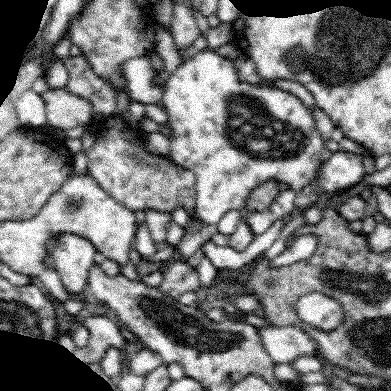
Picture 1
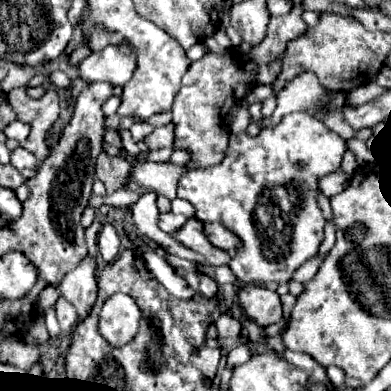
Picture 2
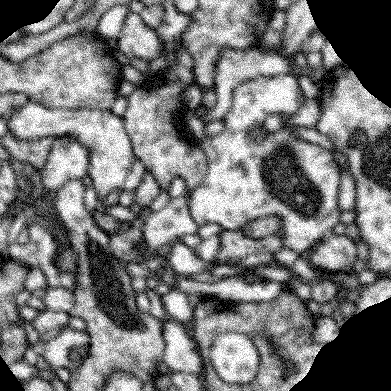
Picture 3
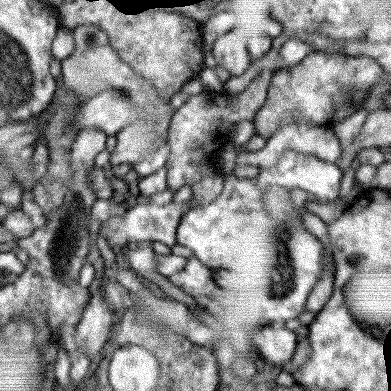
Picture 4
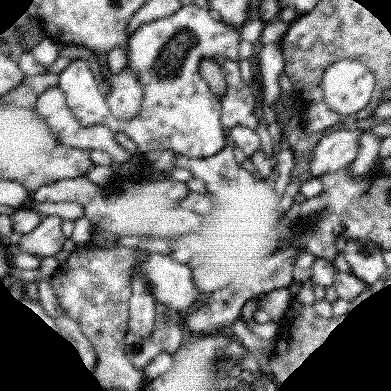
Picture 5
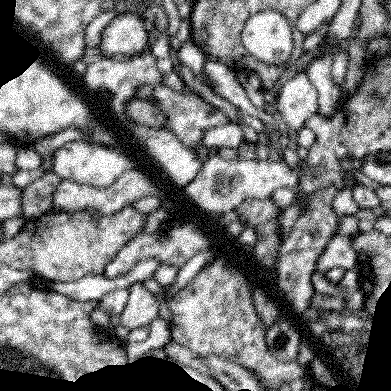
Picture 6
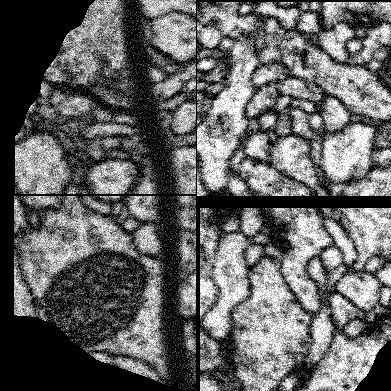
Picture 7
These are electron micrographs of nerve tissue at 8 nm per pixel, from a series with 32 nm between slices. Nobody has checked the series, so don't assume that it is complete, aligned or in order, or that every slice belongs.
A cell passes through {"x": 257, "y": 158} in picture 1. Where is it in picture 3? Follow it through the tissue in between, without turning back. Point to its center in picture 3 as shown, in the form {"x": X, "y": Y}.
{"x": 282, "y": 176}

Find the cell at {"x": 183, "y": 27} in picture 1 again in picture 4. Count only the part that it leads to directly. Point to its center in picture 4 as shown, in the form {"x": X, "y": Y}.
{"x": 383, "y": 129}

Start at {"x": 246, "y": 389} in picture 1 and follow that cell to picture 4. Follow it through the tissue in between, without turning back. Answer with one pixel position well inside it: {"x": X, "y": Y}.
{"x": 20, "y": 337}

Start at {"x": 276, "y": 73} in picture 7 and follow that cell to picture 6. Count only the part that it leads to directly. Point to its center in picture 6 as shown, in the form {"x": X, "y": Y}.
{"x": 285, "y": 197}

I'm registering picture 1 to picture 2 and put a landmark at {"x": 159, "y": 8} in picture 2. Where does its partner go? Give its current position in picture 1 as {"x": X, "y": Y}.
{"x": 30, "y": 195}

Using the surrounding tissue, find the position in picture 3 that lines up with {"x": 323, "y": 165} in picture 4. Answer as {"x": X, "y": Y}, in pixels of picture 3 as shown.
{"x": 275, "y": 80}

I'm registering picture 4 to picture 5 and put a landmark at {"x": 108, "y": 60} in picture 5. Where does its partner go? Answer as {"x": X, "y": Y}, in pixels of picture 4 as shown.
{"x": 318, "y": 217}

